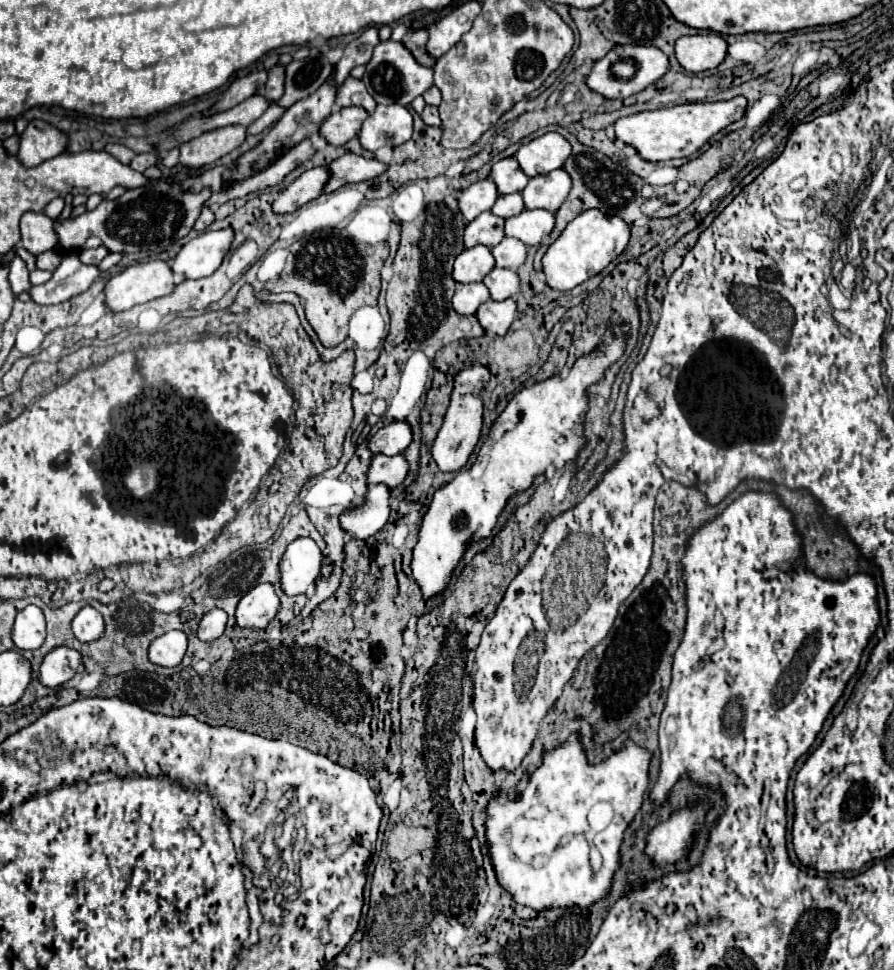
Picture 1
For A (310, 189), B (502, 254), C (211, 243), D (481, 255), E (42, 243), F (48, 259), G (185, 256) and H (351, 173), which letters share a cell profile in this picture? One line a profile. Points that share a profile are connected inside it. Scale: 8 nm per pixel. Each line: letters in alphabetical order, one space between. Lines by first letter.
A
B
C G
D
E
F
H

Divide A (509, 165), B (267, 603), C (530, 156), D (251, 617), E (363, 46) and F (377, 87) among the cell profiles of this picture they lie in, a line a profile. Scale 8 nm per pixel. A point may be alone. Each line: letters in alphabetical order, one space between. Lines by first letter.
A
B D
C
E
F

